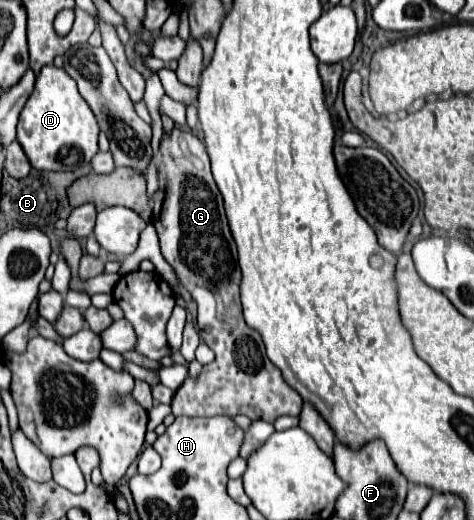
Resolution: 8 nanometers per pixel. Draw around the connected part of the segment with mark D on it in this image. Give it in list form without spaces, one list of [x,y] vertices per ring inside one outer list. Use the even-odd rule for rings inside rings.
[[[46,65],[36,77],[34,91],[20,111],[18,143],[38,171],[76,171],[98,153],[96,117],[64,69]]]

